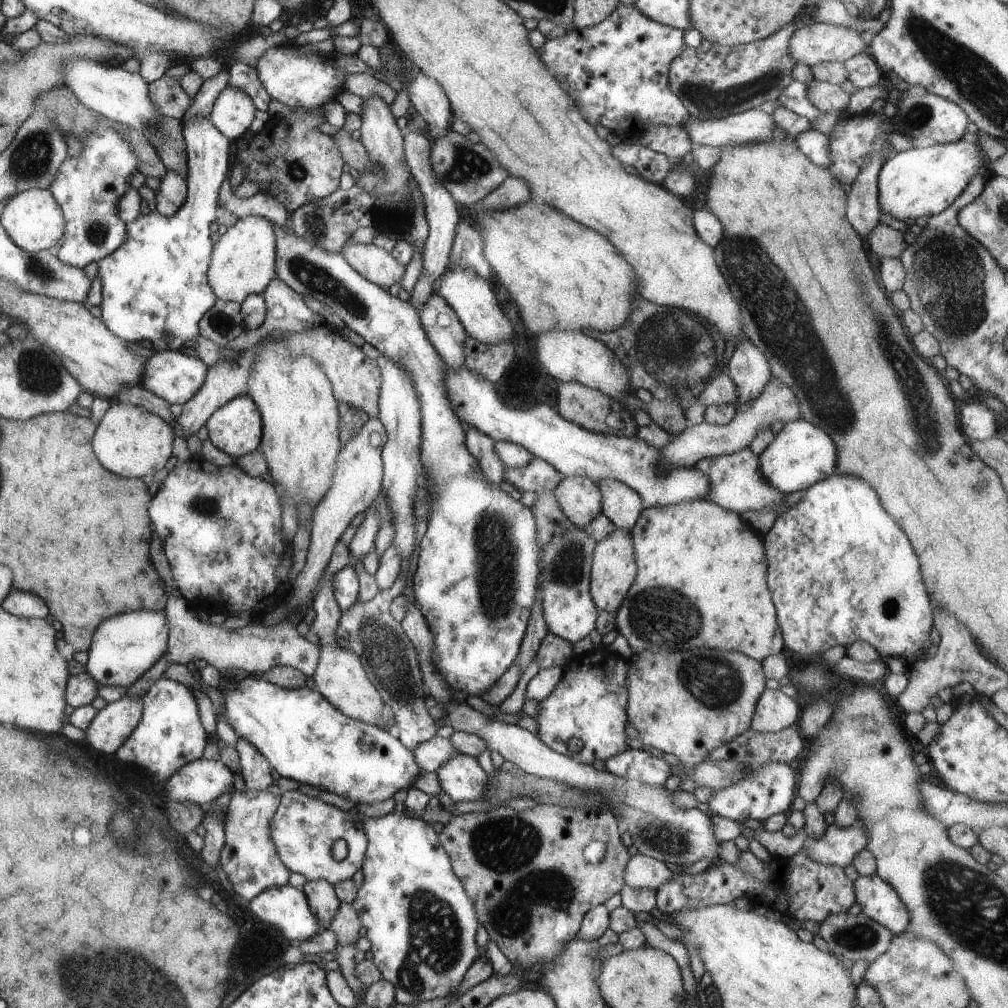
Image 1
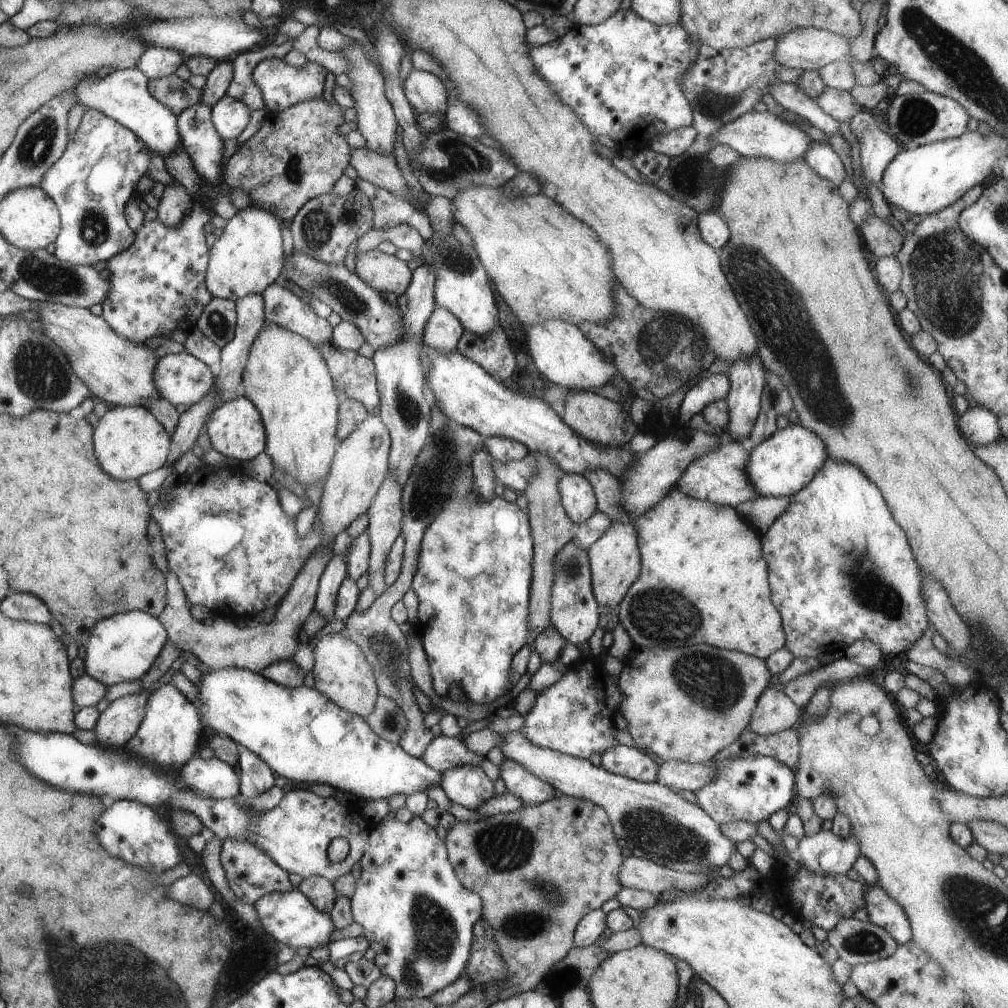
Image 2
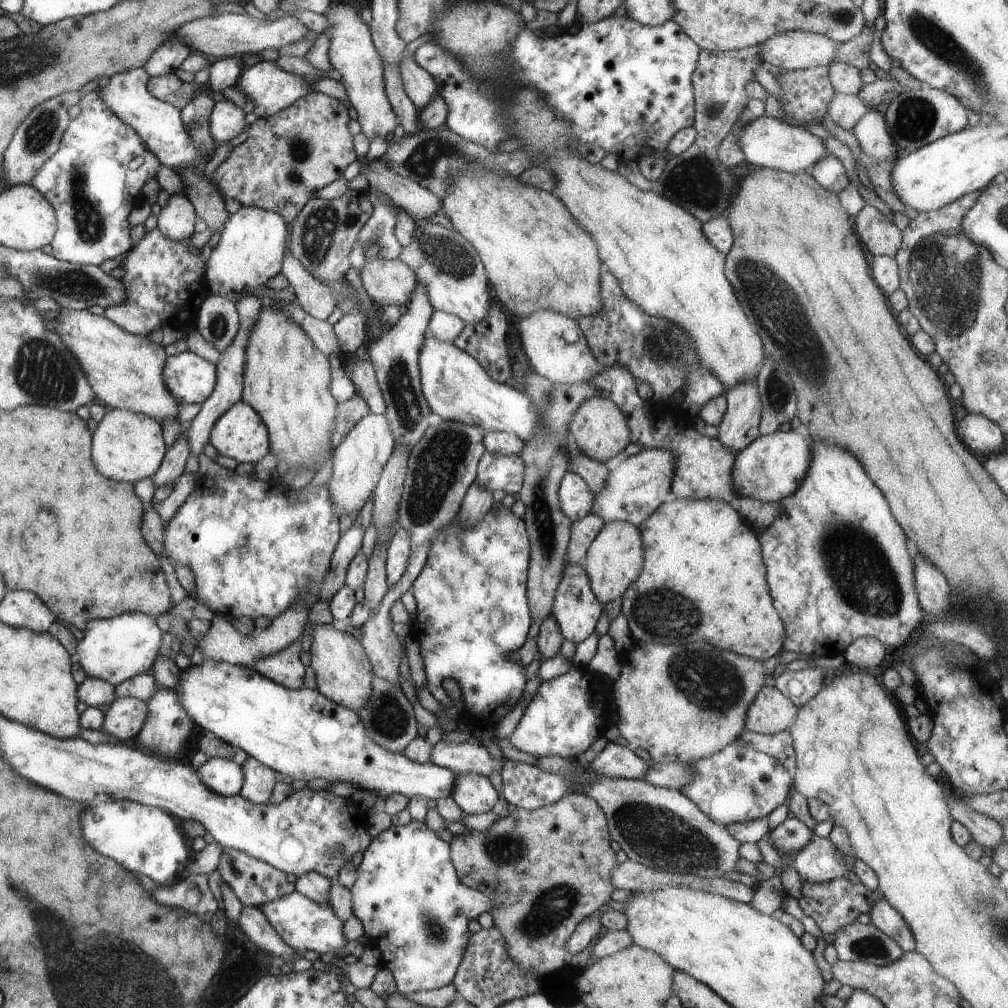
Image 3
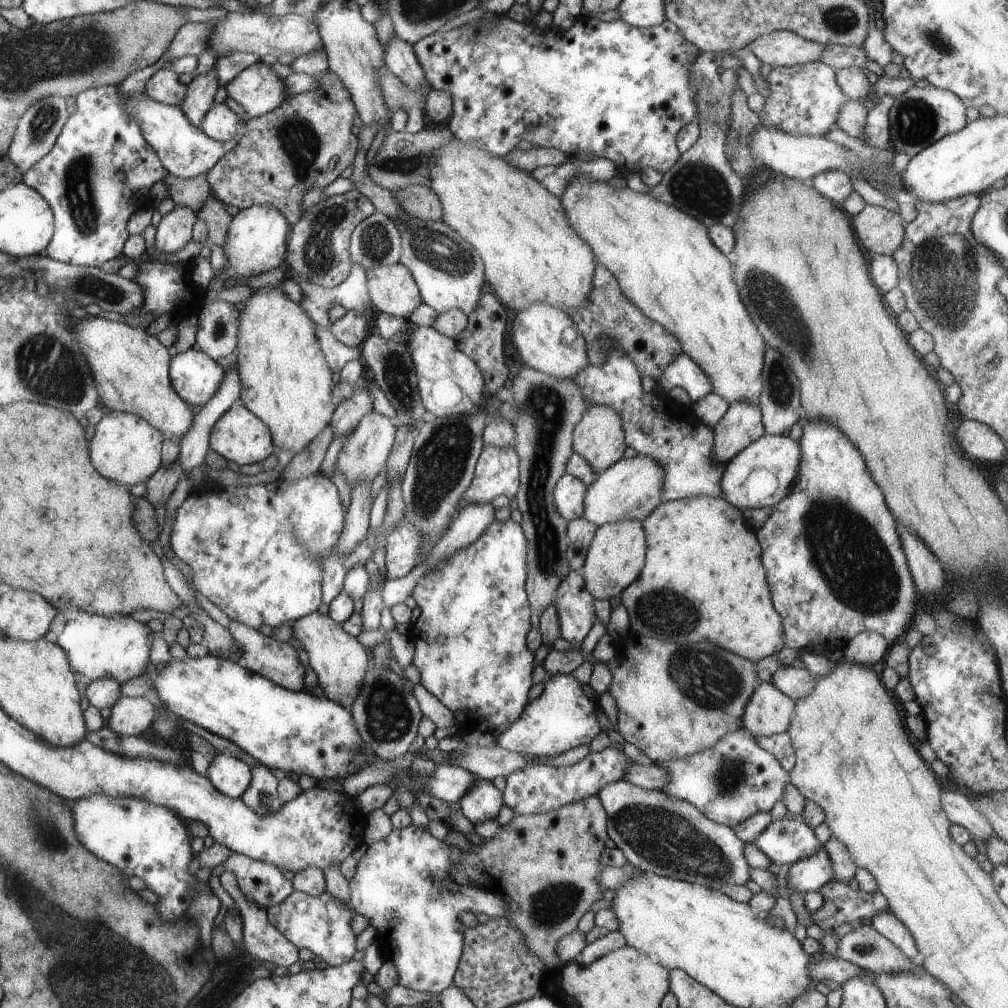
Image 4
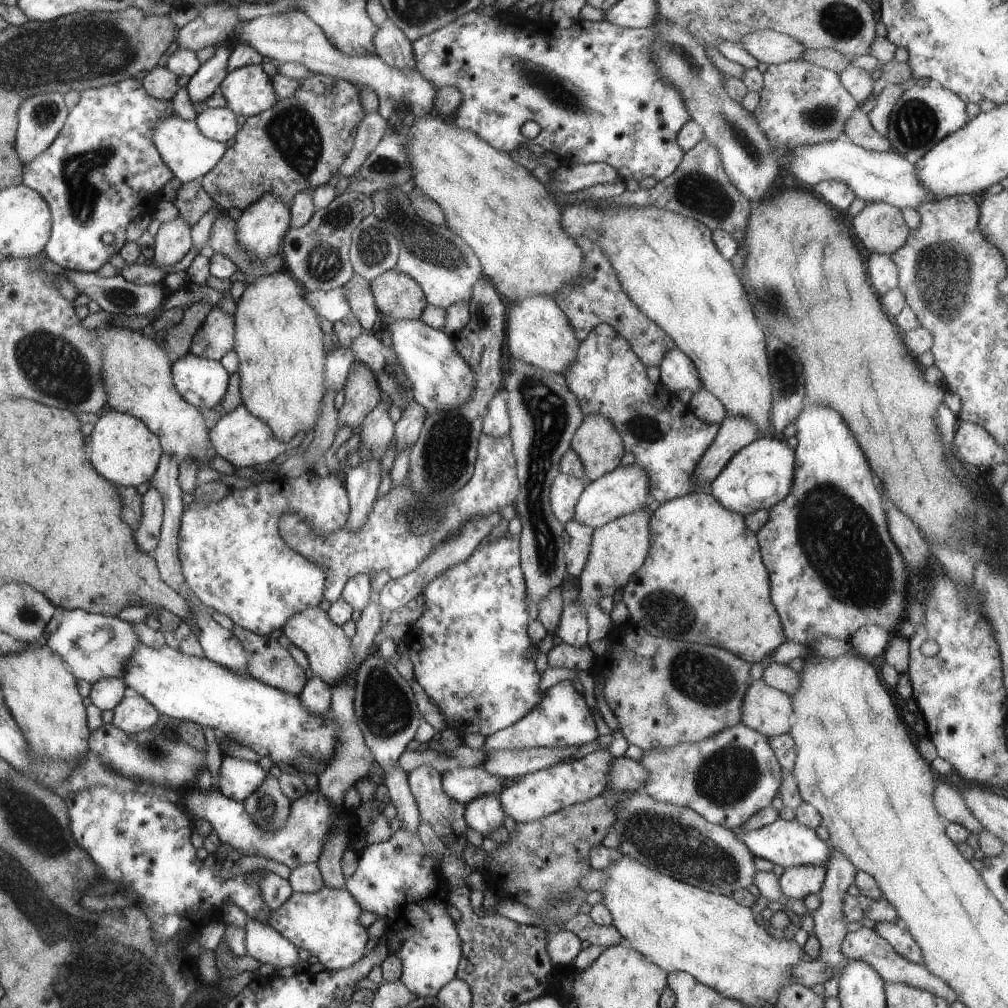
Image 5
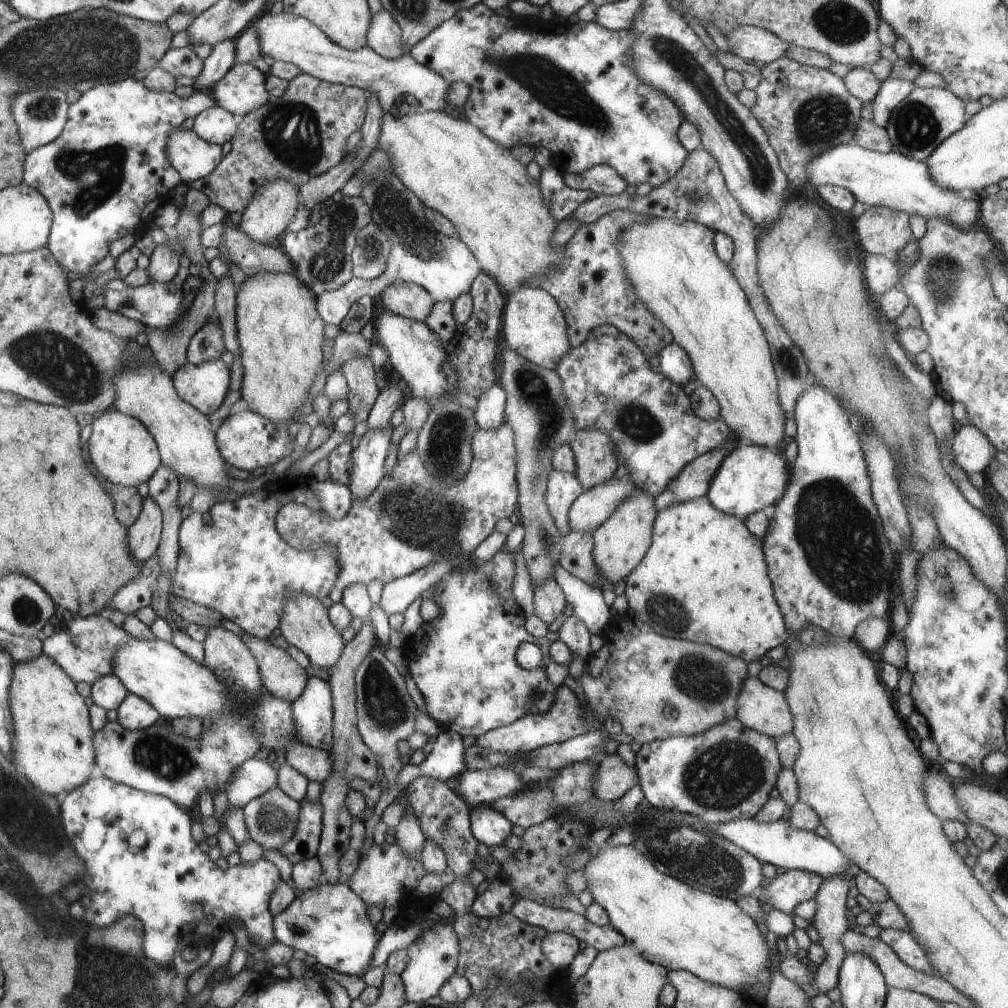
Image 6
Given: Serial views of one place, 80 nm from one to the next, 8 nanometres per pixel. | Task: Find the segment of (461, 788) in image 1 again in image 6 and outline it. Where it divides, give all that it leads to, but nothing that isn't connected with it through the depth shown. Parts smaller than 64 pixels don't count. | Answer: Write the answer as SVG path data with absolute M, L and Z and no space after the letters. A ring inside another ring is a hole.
M477 805L470 811L472 835L476 841L488 847L504 846L506 838L512 836L513 825L498 810L490 805Z

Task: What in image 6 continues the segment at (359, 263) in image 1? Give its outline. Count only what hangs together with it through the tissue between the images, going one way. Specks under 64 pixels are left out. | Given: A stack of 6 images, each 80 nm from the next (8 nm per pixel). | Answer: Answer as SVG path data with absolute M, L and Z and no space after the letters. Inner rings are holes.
M404 282L390 284L390 288L382 292L377 303L380 309L420 322L428 318L435 304L428 290L416 284L404 284Z

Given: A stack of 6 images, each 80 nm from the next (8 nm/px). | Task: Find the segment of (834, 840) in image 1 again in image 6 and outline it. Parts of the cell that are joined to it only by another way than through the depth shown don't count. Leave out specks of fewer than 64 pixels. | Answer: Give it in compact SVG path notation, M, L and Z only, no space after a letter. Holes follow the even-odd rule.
M789 869L772 879L772 884L762 888L755 897L768 904L772 910L793 915L798 904L817 896L821 886L821 878L814 872Z

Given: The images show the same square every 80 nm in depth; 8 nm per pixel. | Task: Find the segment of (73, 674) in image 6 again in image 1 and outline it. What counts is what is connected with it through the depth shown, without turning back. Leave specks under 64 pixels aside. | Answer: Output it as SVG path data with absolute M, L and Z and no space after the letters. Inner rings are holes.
M142 609L110 617L93 634L85 670L98 684L127 689L168 652L169 632L164 611Z

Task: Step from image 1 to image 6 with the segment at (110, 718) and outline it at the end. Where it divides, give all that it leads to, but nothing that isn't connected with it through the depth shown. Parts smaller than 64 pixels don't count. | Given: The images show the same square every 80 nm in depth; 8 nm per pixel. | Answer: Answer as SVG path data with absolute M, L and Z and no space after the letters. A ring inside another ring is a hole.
M130 693L116 712L118 712L117 722L132 731L153 727L161 716L148 701Z

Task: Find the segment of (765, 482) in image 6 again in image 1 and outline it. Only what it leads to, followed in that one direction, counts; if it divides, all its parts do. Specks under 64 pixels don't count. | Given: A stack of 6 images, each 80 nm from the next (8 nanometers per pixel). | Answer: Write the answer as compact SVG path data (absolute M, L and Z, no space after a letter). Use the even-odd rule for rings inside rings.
M802 418L786 423L782 431L759 454L760 470L767 483L779 491L790 494L827 479L836 468L837 446L822 428Z

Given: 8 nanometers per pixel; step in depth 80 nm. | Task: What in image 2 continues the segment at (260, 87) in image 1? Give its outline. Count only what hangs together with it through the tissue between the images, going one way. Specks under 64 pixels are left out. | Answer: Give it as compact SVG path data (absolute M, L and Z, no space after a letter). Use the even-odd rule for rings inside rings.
M291 38L281 45L268 44L260 49L252 49L237 54L236 58L231 61L234 76L230 95L237 99L243 100L251 110L262 110L265 108L263 94L260 87L254 82L253 70L257 67L258 62L266 57L286 56L292 49L293 44L298 38Z

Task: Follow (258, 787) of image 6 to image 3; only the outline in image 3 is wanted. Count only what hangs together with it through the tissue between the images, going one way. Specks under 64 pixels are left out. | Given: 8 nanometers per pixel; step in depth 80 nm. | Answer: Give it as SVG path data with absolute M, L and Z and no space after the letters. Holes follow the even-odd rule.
M208 758L204 764L198 766L197 773L210 790L223 797L238 795L245 784L242 767L232 759Z

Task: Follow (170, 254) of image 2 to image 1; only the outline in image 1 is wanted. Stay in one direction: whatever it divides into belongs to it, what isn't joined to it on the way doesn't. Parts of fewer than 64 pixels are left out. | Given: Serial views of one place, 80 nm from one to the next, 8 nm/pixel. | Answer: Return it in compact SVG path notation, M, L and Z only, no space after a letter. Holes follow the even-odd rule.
M206 117L189 121L182 118L180 122L187 150L186 200L172 216L164 216L158 211L140 215L126 225L128 240L112 254L97 262L103 298L100 305L101 319L104 324L110 328L110 332L114 332L126 343L150 340L158 351L181 351L184 347L192 346L200 336L200 319L218 299L209 282L206 282L206 270L211 263L210 256L213 256L210 226L216 221L218 192L230 170L230 142L226 140L225 133ZM164 332L172 334L168 341L162 338Z

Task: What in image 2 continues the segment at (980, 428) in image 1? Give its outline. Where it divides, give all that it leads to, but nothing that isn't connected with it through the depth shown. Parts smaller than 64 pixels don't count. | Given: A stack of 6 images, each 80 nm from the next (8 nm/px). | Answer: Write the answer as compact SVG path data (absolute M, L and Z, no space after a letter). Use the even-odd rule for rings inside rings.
M969 406L958 418L958 428L972 446L984 446L1003 438L996 414L986 407Z

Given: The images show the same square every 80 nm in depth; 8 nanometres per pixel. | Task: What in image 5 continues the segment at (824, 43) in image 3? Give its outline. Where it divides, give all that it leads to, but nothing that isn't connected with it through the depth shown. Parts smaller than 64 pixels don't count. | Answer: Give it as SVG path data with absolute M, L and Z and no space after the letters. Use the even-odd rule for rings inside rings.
M769 29L748 32L742 36L740 46L750 56L754 56L758 63L768 65L799 60L807 50L802 44L798 44L798 40Z

